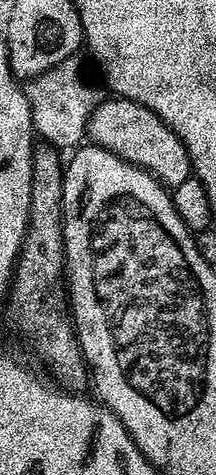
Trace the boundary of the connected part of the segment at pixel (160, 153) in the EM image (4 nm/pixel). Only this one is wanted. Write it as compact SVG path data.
M105 98L90 114L87 136L92 143L111 150L119 158L152 174L168 189L179 186L191 174L189 155L181 139L147 106L120 98Z

